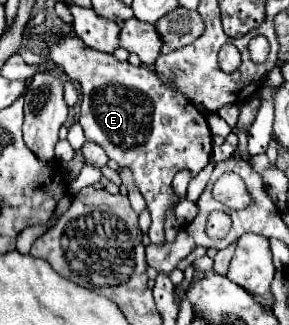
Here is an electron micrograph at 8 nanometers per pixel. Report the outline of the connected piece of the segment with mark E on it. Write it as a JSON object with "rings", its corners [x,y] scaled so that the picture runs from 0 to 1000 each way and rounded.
{"rings":[[[246,111],[204,123],[197,135],[170,129],[170,172],[176,185],[232,222],[239,240],[266,246],[287,277],[280,308],[280,357],[273,382],[294,400],[294,425],[308,437],[343,443],[384,492],[412,511],[446,511],[460,523],[460,548],[474,578],[488,585],[509,640],[522,646],[522,702],[516,732],[522,745],[564,745],[564,665],[592,628],[612,628],[619,609],[599,597],[592,554],[619,523],[661,523],[668,542],[689,535],[723,486],[730,486],[730,400],[716,382],[709,351],[689,351],[682,332],[619,283],[606,277],[585,246],[557,246],[536,215],[516,203],[460,203],[446,191],[405,191],[384,166],[308,154],[273,117]]]}

